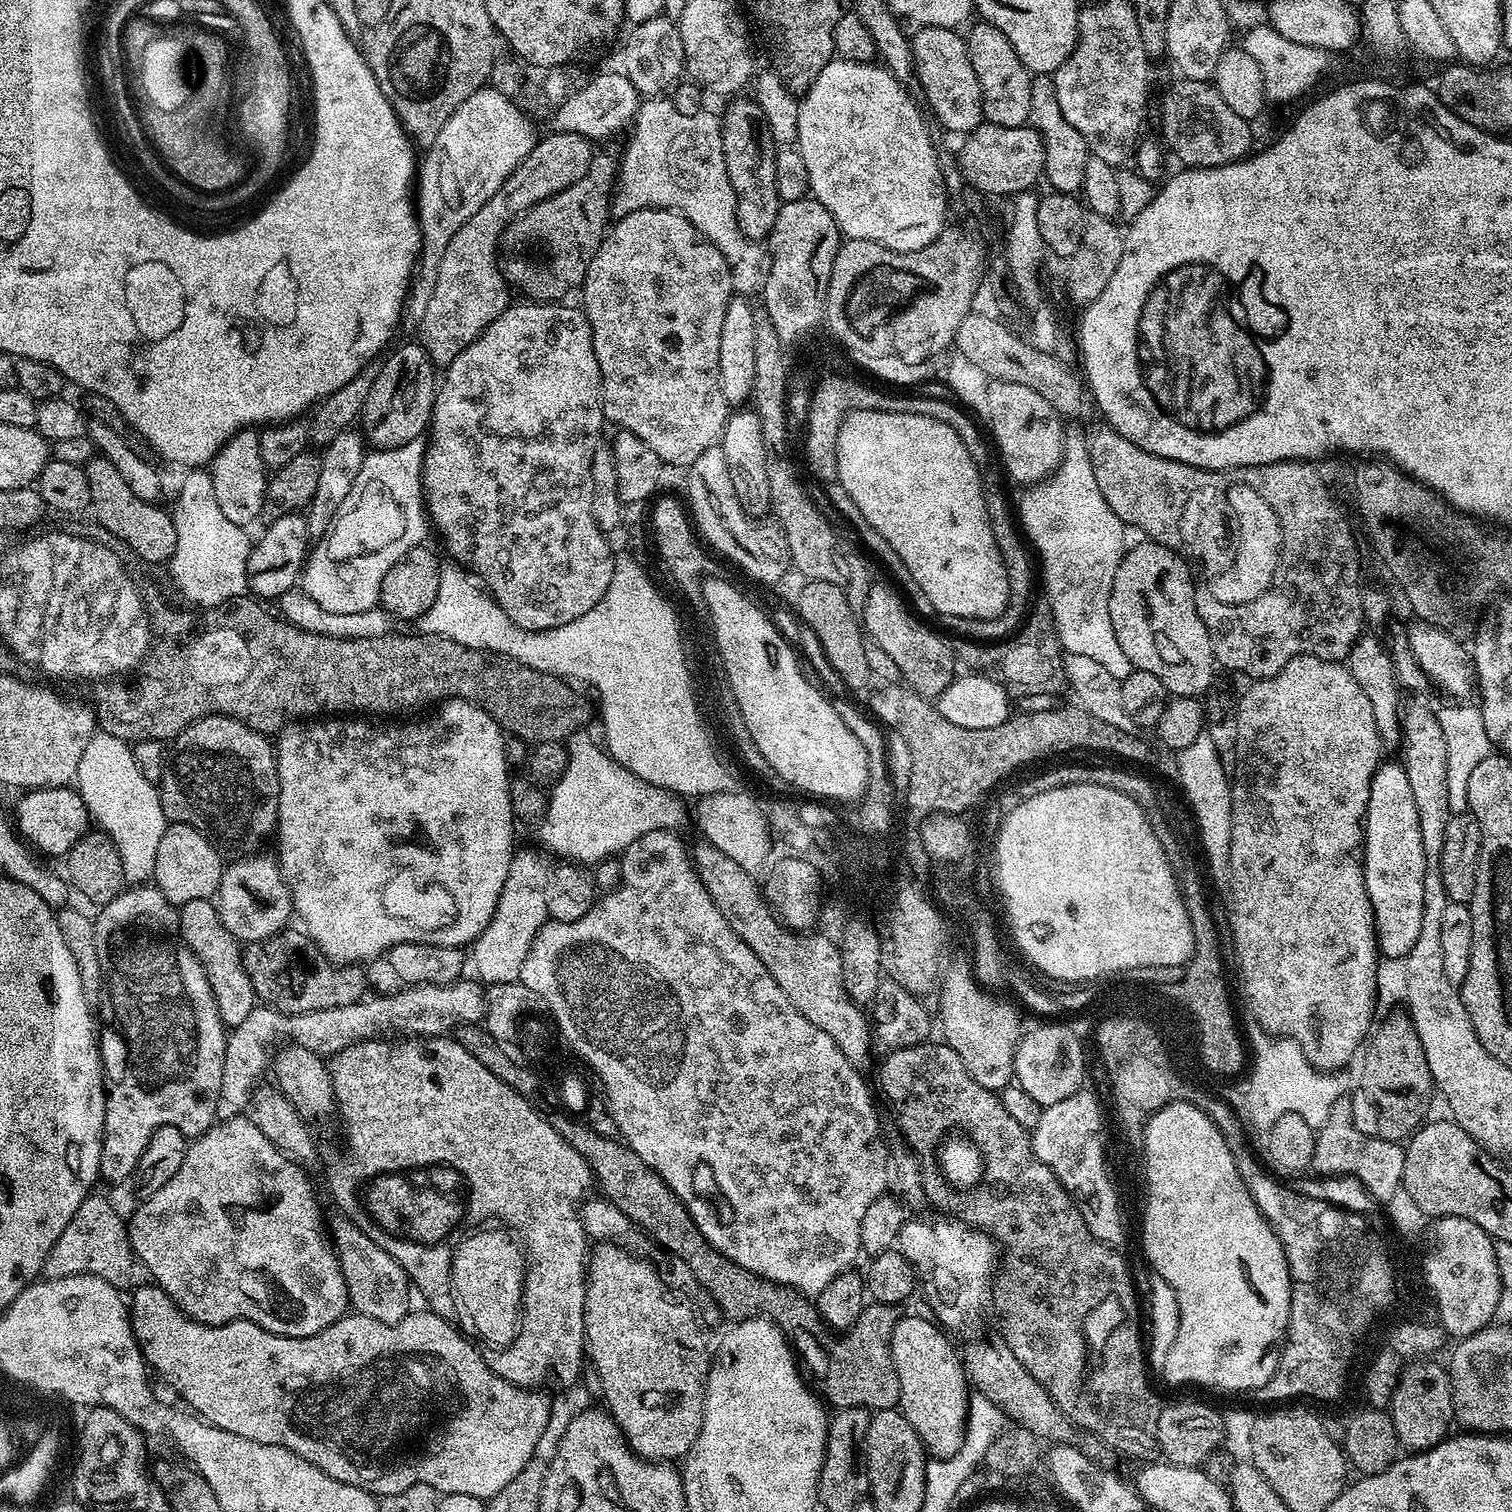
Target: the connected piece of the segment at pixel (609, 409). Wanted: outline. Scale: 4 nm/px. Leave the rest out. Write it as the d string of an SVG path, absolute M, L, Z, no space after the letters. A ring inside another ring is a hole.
M642 208L619 217L604 234L604 240L598 246L590 266L586 270L586 278L582 285L584 305L582 311L590 322L590 330L594 338L594 358L598 358L600 371L600 402L604 409L604 419L610 425L617 424L617 429L634 434L658 454L661 465L686 470L706 450L717 447L724 434L724 427L730 415L730 405L722 398L720 371L718 370L718 346L722 335L722 318L726 315L726 306L732 299L731 270L726 258L706 239L703 234L688 221L681 211L666 208Z

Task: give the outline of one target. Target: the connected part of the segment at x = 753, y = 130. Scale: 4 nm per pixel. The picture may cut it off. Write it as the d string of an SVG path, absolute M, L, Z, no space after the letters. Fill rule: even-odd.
M733 99L733 104L725 112L722 112L722 150L725 151L726 170L730 176L730 182L734 186L734 194L737 195L737 220L745 236L752 242L763 241L772 233L774 220L778 218L778 210L782 203L776 185L776 154L778 145L773 137L769 121L764 121L764 112L755 99Z

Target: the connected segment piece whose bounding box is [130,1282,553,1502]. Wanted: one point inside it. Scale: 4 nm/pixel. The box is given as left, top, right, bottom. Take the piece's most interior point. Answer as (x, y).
(383, 1407)

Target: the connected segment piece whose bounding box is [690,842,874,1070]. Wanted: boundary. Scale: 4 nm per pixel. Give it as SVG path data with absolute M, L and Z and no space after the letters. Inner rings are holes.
M700 842L696 849L691 849L690 855L702 886L706 886L714 906L718 906L722 918L726 918L730 930L734 930L734 934L738 934L738 938L742 938L742 942L746 942L746 946L758 954L762 966L770 970L774 982L778 982L786 998L790 998L798 1014L802 1014L806 1022L814 1023L814 1026L829 1034L851 1065L861 1070L867 1069L870 1050L874 1045L872 1026L865 1009L848 996L837 941L835 944L828 936L808 936L812 934L793 930L781 923L777 913L768 909L756 885L757 877L738 866L734 858L722 854L718 846Z

